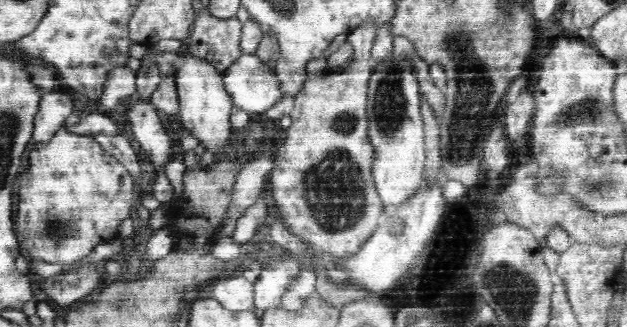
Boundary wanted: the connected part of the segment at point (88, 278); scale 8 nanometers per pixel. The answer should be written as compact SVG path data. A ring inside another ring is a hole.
M94 265L84 266L54 277L48 277L43 289L59 308L63 309L71 303L76 303L88 295L92 295L100 285L100 276Z

